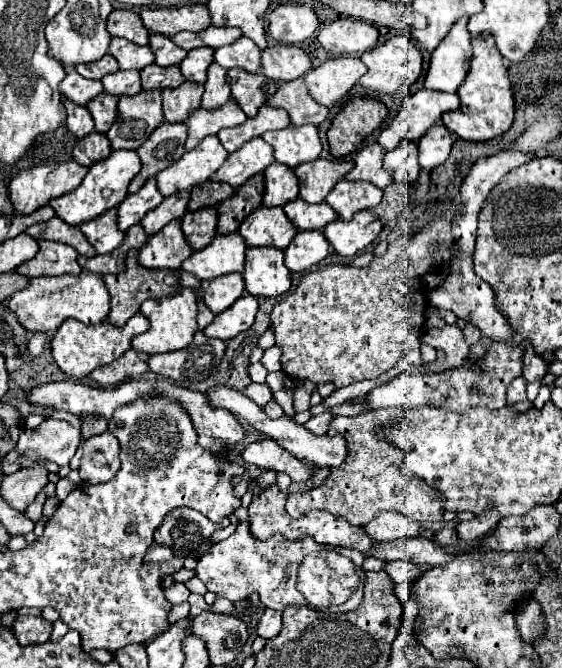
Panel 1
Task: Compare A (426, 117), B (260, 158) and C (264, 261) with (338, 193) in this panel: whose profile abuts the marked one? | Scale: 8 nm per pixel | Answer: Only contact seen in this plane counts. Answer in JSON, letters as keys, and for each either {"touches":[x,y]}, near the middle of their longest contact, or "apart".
{"A":"apart","B":"apart","C":"apart"}

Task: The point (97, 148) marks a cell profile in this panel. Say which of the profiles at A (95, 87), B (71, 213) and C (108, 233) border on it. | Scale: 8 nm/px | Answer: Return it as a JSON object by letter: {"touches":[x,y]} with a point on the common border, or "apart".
{"A":"apart","B":{"touches":[100,160]},"C":"apart"}

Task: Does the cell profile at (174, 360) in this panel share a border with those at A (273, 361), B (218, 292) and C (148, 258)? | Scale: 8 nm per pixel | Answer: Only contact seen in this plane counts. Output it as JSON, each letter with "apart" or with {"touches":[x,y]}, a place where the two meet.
{"A":"apart","B":"apart","C":"apart"}

